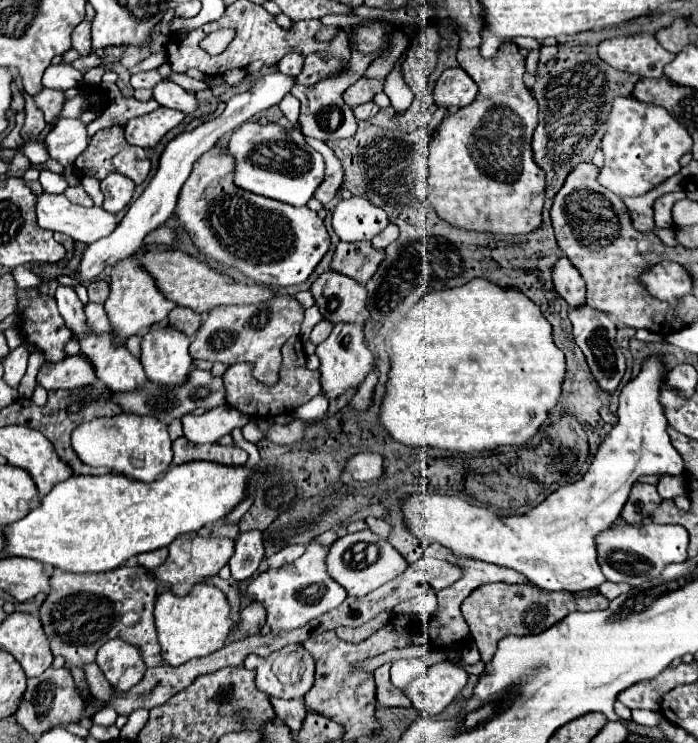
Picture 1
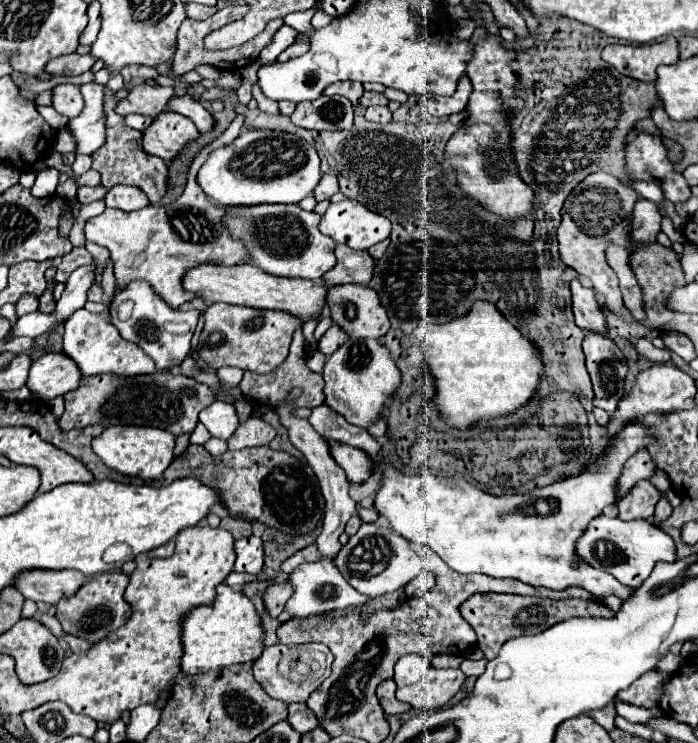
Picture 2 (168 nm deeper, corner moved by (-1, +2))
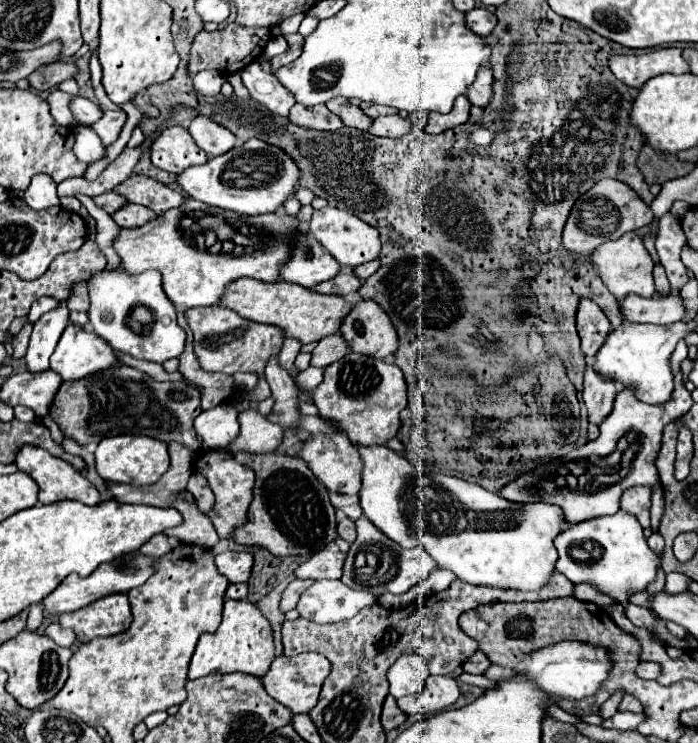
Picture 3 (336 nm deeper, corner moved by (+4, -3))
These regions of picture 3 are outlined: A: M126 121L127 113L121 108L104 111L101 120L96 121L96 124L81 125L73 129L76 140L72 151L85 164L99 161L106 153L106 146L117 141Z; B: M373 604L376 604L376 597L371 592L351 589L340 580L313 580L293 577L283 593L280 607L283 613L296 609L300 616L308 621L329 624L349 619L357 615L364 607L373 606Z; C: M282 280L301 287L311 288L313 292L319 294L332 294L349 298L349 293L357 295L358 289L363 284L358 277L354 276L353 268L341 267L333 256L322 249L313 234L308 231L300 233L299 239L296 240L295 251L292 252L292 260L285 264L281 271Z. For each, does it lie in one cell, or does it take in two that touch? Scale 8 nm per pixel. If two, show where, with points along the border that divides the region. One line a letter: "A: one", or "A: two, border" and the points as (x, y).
A: two, border (89, 128), (96, 133), (105, 146)
B: two, border (314, 580), (300, 595), (295, 605), (296, 608)
C: two, border (341, 267), (334, 276), (310, 287)

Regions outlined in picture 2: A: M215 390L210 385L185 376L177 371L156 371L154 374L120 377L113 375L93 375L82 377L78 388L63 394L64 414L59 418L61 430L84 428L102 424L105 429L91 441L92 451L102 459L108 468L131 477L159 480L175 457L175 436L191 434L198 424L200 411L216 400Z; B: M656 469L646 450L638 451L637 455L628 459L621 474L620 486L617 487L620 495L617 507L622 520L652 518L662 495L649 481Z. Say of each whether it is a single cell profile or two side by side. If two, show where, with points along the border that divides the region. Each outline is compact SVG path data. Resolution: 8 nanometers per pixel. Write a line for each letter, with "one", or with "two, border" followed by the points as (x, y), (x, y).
A: two, border (105, 427), (118, 423), (152, 425), (164, 428), (174, 437)
B: two, border (648, 479), (641, 479), (625, 494), (620, 496)

